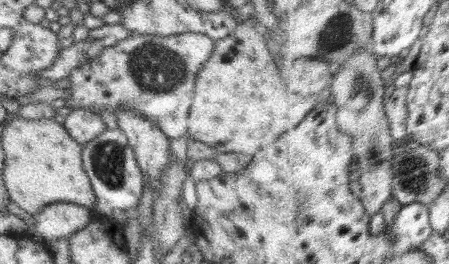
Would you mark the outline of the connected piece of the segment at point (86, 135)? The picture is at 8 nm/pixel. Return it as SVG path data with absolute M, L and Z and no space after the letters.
M85 108L72 109L65 117L64 126L70 137L82 147L99 137L107 128L99 114Z

